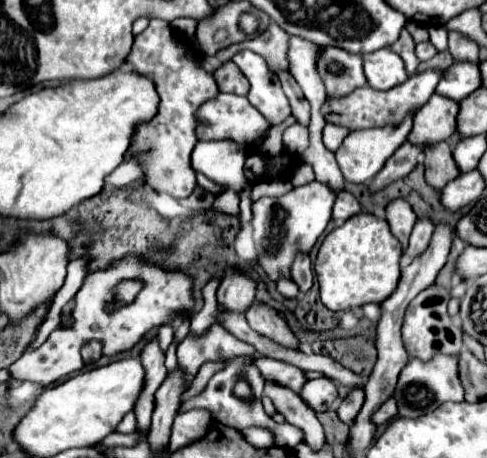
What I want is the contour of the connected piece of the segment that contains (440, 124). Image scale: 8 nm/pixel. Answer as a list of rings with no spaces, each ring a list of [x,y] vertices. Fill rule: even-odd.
[[[434,93],[430,101],[414,113],[414,125],[408,141],[422,147],[432,147],[434,143],[446,141],[456,131],[456,113],[458,103]]]

